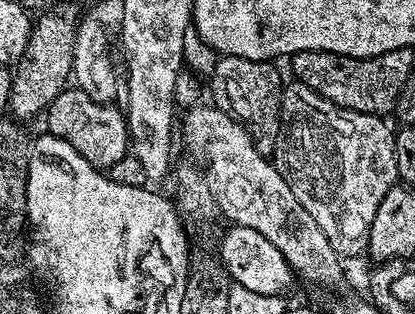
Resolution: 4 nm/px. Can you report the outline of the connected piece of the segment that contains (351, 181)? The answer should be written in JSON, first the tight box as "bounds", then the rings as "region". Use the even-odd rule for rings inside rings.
{"bounds":[272,81,398,256],"region":[[[291,81],[283,89],[280,100],[280,132],[272,147],[274,166],[284,176],[288,188],[292,188],[296,200],[304,204],[308,216],[320,224],[328,244],[339,256],[358,254],[370,244],[372,220],[376,220],[376,208],[380,200],[398,182],[396,172],[396,148],[394,147],[394,130],[386,127],[377,114],[361,114],[348,108],[340,108],[312,92],[304,83]]]}

